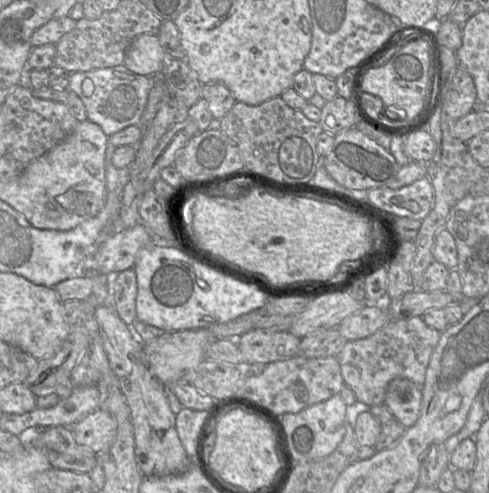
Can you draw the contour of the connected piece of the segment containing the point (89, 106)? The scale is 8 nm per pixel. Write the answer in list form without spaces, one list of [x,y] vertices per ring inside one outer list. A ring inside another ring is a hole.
[[[121,64],[111,68],[73,72],[70,74],[68,90],[75,93],[84,103],[87,119],[98,124],[110,137],[128,126],[139,124],[152,87],[153,77],[135,74]],[[85,79],[90,79],[94,83],[91,96],[85,96],[82,91],[82,83]]]

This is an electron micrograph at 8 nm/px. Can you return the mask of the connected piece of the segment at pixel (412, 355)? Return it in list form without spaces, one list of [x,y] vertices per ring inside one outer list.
[[[412,317],[389,321],[369,337],[347,341],[336,355],[345,385],[351,388],[359,403],[368,406],[384,404],[387,386],[395,378],[407,378],[422,389],[427,367],[440,336],[441,332],[428,326],[422,317]]]

